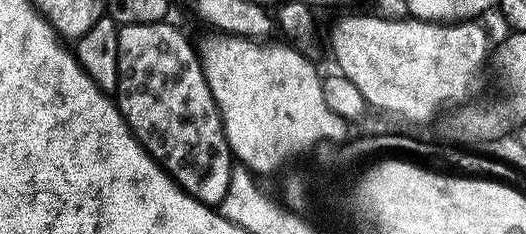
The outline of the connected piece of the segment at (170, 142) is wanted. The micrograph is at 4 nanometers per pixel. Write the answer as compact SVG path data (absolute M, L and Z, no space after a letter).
M161 22L158 24L125 24L120 28L120 33L118 34L118 78L120 80L116 83L114 93L116 107L120 109L122 118L127 122L129 130L131 130L133 136L136 137L136 141L138 141L143 148L151 154L153 160L179 184L183 192L189 192L195 200L203 204L219 206L224 200L228 183L234 171L234 157L231 148L228 146L228 140L224 136L224 127L220 121L220 111L214 102L214 98L210 94L210 86L204 77L204 71L200 65L200 57L197 49L174 25L168 23L169 22Z

